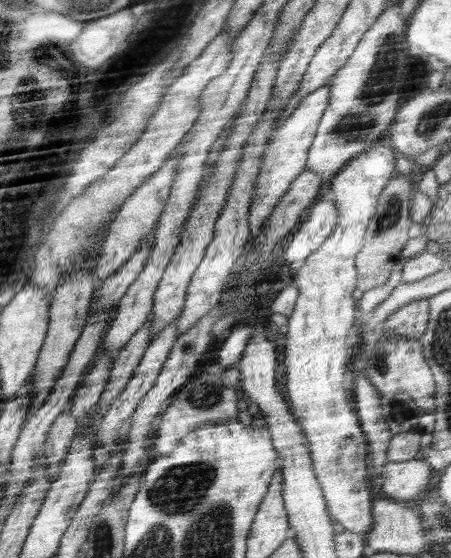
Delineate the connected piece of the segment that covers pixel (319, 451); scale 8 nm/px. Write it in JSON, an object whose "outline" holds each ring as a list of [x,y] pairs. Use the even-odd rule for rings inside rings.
{"outline":[[[375,145],[373,149],[368,149],[364,151],[363,154],[359,154],[357,158],[352,159],[349,165],[341,168],[333,179],[330,180],[331,183],[331,196],[335,205],[337,205],[337,225],[333,233],[328,237],[327,241],[320,246],[320,249],[314,251],[306,257],[303,261],[304,263],[295,270],[295,276],[292,278],[292,282],[296,284],[299,291],[299,298],[297,299],[296,305],[294,306],[294,311],[292,315],[289,316],[289,332],[286,339],[286,355],[285,364],[287,365],[287,380],[286,389],[291,399],[291,407],[293,407],[293,413],[295,413],[295,418],[299,419],[301,423],[301,428],[306,439],[309,439],[309,449],[312,451],[313,457],[313,467],[316,469],[316,477],[320,481],[320,487],[324,492],[324,499],[327,501],[327,509],[331,513],[331,519],[333,522],[343,525],[345,529],[345,534],[361,533],[365,536],[373,528],[373,515],[371,515],[371,493],[369,493],[369,487],[367,487],[367,467],[365,467],[365,459],[367,459],[367,443],[365,443],[365,437],[363,437],[364,431],[361,431],[361,425],[353,413],[353,407],[349,407],[347,403],[347,398],[349,398],[349,393],[345,393],[345,361],[348,361],[347,354],[347,337],[349,336],[349,329],[355,325],[355,299],[353,299],[353,291],[355,291],[355,281],[357,281],[357,269],[356,269],[356,256],[361,251],[361,245],[364,243],[365,229],[369,227],[372,223],[373,213],[377,210],[377,203],[379,202],[381,193],[385,190],[385,187],[393,179],[393,173],[395,173],[395,153],[393,149],[389,147],[383,147],[383,145]]]}

